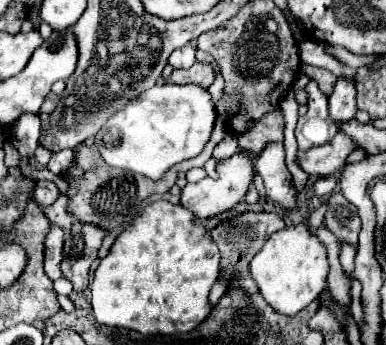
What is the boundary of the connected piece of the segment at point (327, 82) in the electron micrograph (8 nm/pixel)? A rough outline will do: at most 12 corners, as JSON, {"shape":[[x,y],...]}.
{"shape":[[302,66],[308,78],[318,82],[320,90],[330,96],[336,74],[324,68]]}

